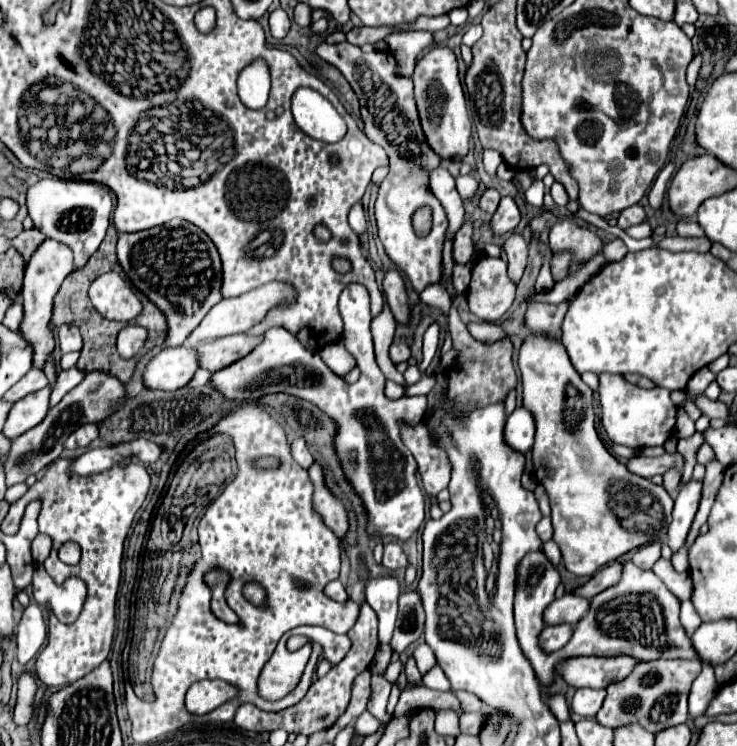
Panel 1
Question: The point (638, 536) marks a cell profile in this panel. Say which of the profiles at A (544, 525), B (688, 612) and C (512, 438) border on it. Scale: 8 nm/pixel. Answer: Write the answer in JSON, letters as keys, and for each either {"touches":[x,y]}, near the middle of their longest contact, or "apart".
{"A":{"touches":[552,527]},"B":"apart","C":{"touches":[534,424]}}

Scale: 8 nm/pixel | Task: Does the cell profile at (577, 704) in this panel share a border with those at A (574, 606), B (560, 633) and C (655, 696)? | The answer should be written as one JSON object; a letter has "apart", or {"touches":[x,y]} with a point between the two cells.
{"A":"apart","B":"apart","C":{"touches":[601,704]}}

